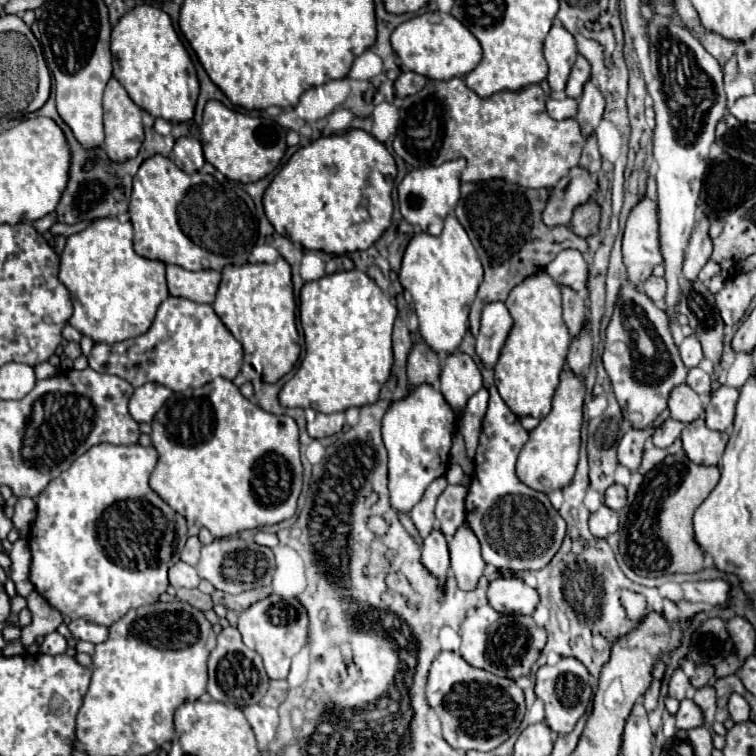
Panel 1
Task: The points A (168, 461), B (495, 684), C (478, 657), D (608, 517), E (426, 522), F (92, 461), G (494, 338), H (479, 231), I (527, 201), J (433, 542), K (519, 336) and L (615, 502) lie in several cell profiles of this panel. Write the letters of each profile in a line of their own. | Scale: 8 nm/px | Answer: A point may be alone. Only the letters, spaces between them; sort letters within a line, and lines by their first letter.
A
B
C
D
E
F
G
H I
J
K
L

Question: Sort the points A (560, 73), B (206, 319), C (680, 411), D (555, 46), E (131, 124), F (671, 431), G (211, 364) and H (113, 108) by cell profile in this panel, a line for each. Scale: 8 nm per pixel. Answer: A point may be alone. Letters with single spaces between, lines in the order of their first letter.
A D
B G
C
E H
F

